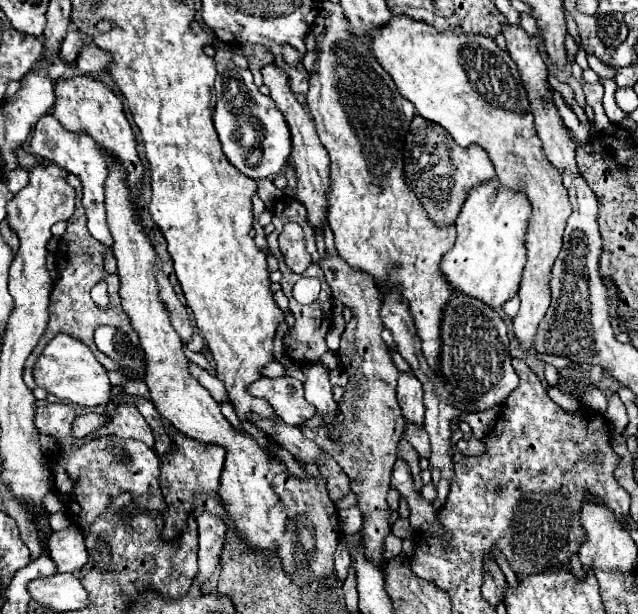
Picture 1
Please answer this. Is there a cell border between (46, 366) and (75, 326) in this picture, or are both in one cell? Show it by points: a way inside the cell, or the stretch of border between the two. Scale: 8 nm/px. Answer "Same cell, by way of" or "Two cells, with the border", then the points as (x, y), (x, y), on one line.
Two cells, with the border (37, 385), (34, 378), (34, 366), (44, 348), (56, 336), (69, 334), (74, 338), (80, 339), (92, 351)

